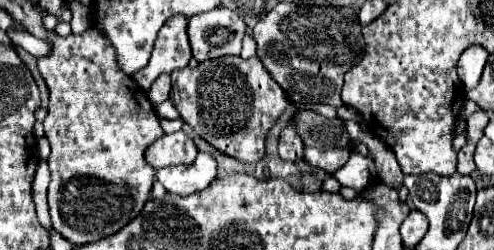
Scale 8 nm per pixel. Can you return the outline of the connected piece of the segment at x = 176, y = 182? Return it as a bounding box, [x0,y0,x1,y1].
[157,152,217,196]

